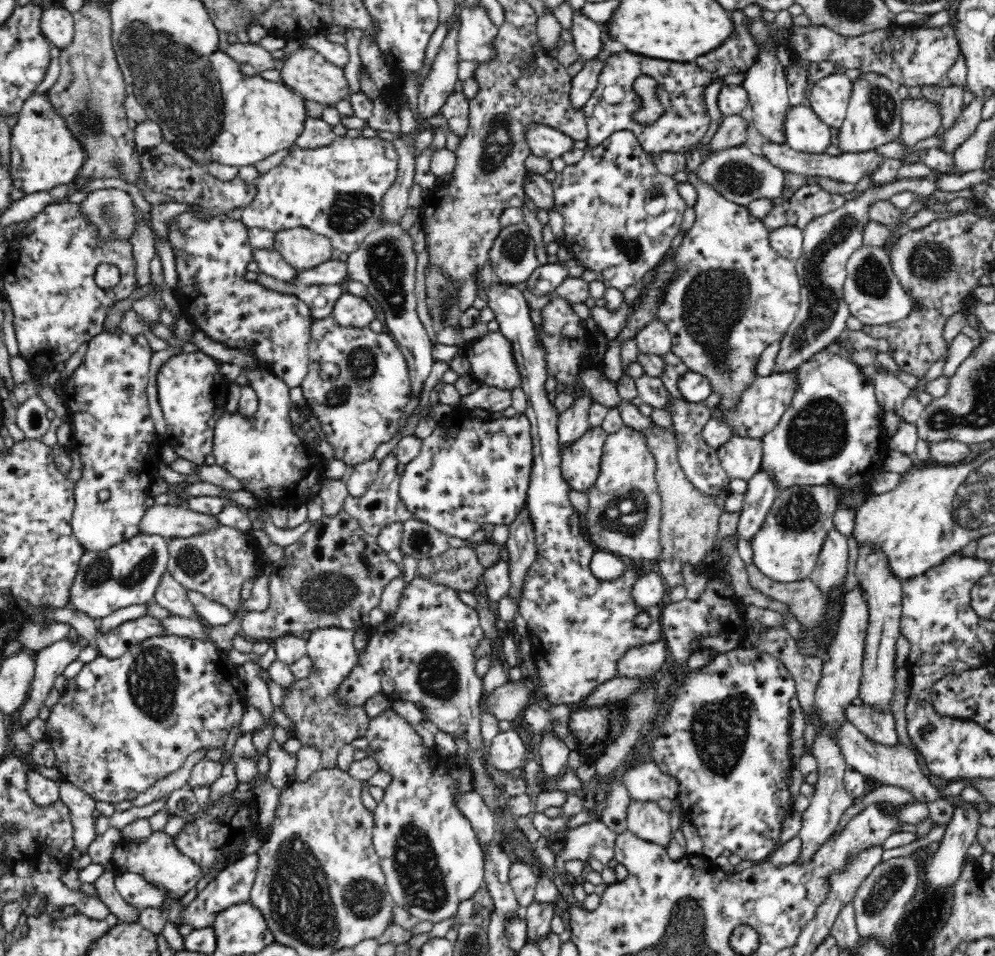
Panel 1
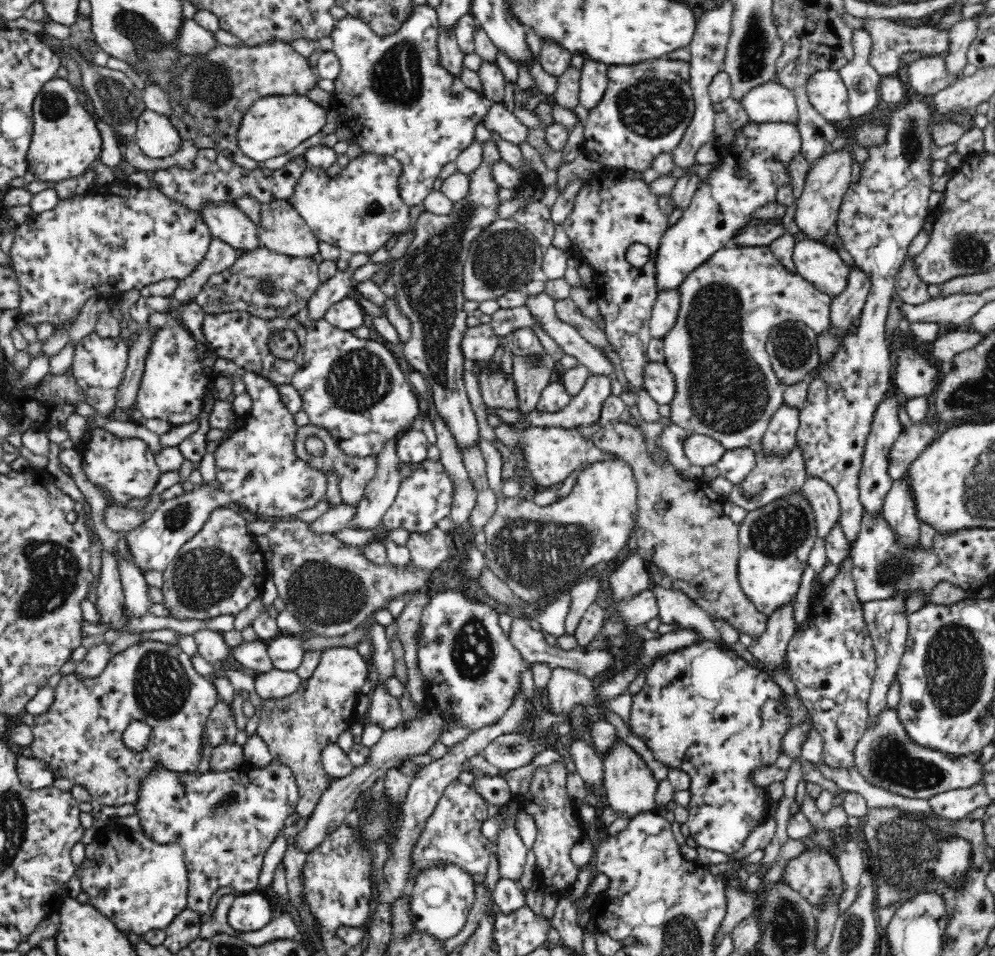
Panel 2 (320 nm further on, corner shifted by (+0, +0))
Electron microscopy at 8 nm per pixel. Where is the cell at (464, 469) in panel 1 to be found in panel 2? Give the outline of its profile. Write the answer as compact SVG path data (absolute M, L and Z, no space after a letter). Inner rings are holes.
M424 460L420 463L420 468L412 472L410 478L401 482L396 499L382 518L382 524L386 532L402 527L412 533L432 530L438 524L438 520L450 514L453 495L453 486L441 462Z

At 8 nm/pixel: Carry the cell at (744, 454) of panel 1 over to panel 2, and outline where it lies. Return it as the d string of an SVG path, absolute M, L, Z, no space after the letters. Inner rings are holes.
M750 447L727 451L716 466L720 476L738 486L756 467L755 449Z

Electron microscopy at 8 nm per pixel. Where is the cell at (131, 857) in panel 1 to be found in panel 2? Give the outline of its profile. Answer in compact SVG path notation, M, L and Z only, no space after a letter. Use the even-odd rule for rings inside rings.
M105 826L93 840L85 845L82 863L75 866L82 891L88 895L89 906L108 918L123 935L129 933L142 937L150 930L166 929L187 909L188 871L184 862L184 849L176 843L158 844L144 832L137 832L123 826Z

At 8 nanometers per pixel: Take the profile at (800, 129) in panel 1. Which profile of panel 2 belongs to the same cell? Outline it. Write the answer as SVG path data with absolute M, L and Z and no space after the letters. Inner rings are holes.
M777 80L766 82L748 90L740 98L742 106L754 122L798 121L798 107L792 91Z

